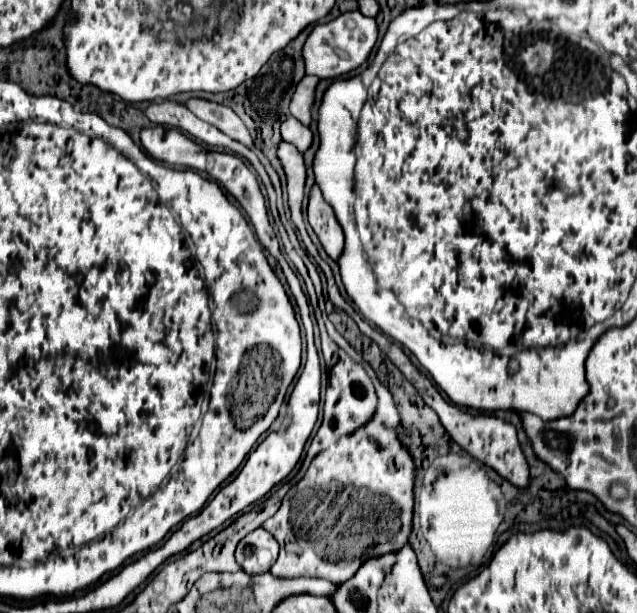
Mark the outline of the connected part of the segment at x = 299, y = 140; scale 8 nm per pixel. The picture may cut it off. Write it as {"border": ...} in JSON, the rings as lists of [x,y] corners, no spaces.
{"border":[[[288,117],[288,121],[282,123],[282,137],[284,141],[296,145],[300,153],[304,153],[312,145],[312,139],[314,139],[312,131],[294,117]]]}

